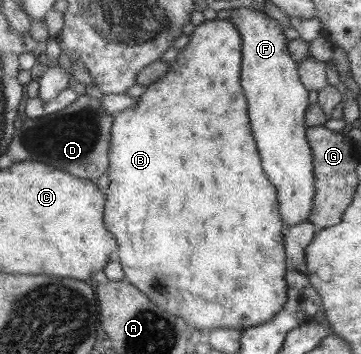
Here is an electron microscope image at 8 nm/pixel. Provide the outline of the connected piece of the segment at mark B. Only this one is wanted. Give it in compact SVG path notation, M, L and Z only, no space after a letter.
M228 19L206 20L194 26L188 36L188 43L178 52L174 60L167 62L166 71L146 90L136 97L135 102L120 113L113 115L109 129L108 154L108 189L104 201L104 227L112 233L118 247L118 257L126 282L133 285L146 299L156 304L169 314L182 318L195 330L204 328L213 330L227 327L243 330L268 321L286 303L285 251L282 231L284 225L278 215L276 191L266 175L260 169L260 159L250 135L247 115L247 101L240 89L241 39L236 28Z

